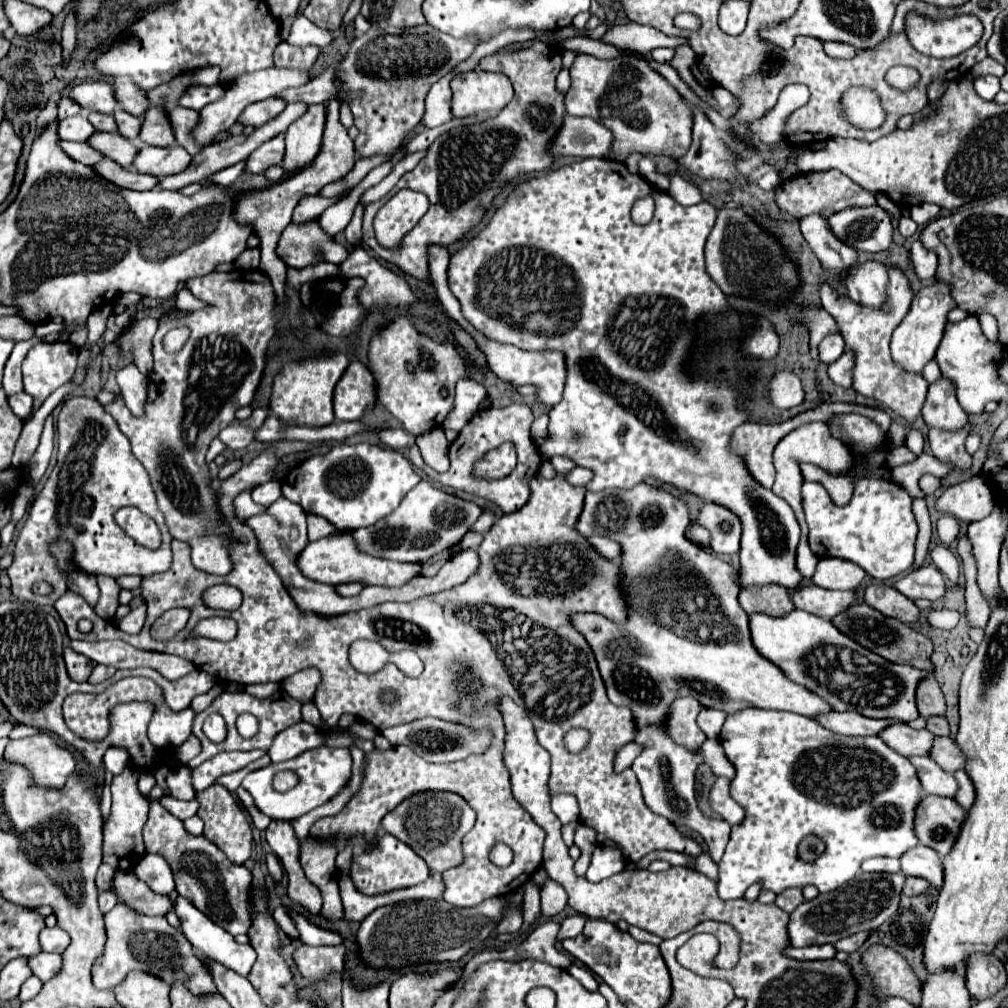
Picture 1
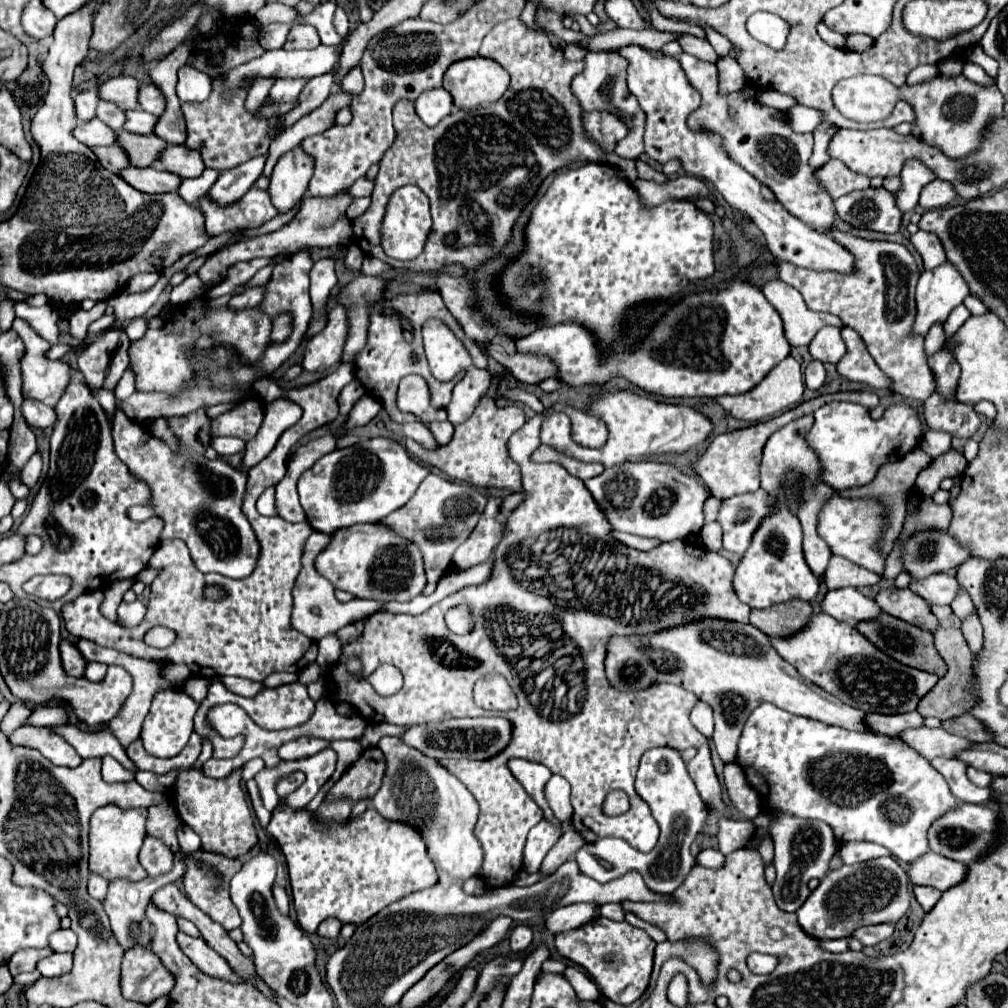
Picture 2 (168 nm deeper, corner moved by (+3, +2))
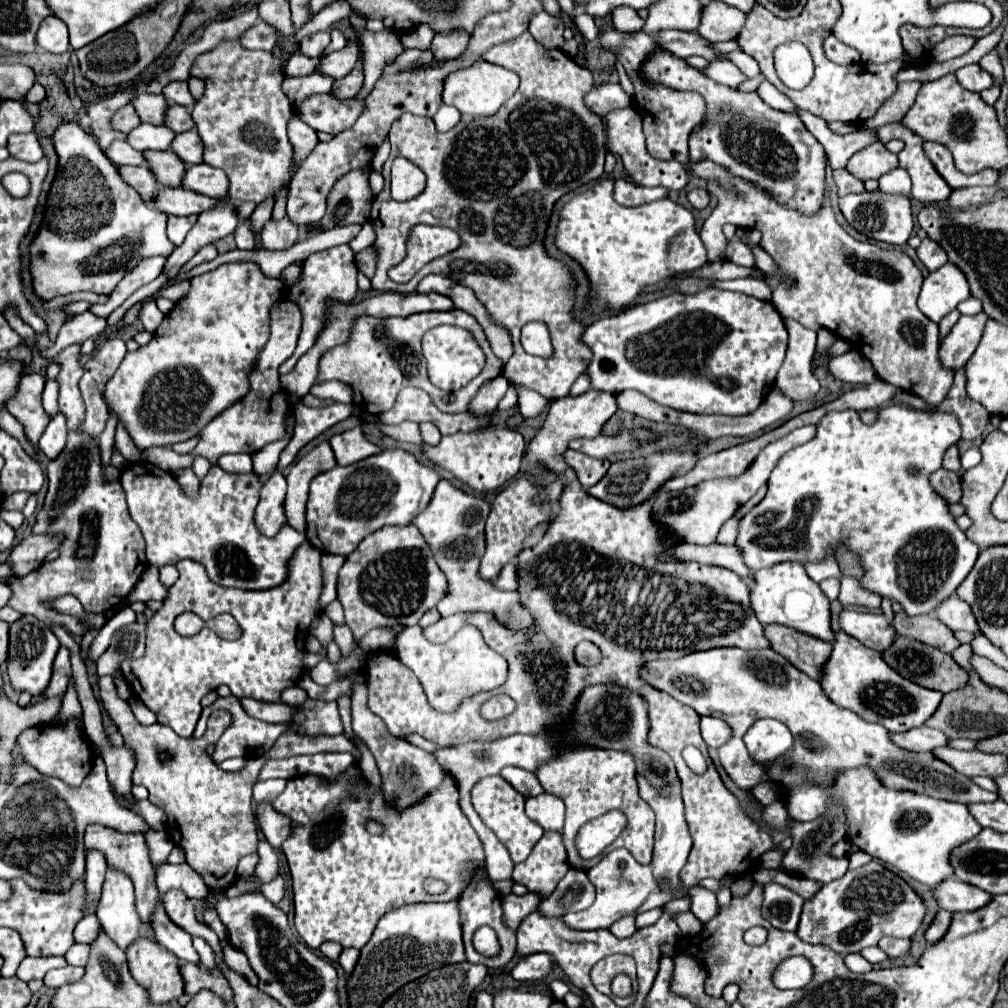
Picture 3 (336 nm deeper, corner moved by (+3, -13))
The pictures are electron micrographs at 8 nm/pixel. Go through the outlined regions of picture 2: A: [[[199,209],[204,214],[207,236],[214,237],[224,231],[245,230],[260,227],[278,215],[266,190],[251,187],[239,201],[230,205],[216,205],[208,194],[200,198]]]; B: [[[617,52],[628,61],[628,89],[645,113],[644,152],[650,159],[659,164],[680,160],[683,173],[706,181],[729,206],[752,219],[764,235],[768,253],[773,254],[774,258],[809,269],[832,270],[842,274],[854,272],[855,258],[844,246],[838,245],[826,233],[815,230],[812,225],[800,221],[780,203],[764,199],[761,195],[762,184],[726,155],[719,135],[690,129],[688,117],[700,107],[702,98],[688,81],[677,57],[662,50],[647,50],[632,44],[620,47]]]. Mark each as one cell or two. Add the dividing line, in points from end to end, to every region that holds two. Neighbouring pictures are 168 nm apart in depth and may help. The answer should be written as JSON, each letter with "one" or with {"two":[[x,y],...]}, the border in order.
{"A":"one","B":"one"}

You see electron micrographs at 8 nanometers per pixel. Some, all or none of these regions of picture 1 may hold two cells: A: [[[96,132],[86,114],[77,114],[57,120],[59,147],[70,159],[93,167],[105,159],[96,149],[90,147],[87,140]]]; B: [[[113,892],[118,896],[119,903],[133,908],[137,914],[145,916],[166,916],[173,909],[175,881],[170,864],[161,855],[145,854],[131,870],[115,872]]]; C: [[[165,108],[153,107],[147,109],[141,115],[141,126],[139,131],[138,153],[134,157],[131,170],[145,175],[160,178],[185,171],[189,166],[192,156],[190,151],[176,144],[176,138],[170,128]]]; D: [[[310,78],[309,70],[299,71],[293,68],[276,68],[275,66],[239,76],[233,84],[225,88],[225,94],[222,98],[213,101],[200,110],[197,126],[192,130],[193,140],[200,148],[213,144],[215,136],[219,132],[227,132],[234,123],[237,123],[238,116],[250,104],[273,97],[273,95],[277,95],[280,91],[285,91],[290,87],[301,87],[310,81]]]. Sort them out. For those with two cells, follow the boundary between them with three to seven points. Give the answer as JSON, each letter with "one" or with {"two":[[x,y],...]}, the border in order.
{"A":{"two":[[59,140],[73,140],[86,142]]},"B":{"two":[[132,869],[157,894],[169,895],[172,898]]},"C":{"two":[[140,145],[143,143],[157,146],[175,145]]},"D":"one"}

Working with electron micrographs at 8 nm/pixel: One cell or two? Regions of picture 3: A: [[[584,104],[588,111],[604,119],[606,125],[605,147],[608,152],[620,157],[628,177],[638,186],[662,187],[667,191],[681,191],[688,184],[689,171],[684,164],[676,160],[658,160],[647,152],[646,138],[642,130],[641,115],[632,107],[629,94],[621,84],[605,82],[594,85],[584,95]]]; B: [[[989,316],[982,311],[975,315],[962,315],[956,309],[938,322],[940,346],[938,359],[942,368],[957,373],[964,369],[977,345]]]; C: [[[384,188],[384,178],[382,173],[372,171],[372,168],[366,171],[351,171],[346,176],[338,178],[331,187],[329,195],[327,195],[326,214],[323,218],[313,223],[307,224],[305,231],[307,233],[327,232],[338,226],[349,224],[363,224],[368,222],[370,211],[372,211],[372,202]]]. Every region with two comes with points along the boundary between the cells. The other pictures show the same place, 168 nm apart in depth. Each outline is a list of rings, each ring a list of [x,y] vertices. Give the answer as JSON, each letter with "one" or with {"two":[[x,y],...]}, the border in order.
{"A":{"two":[[631,107],[610,111],[604,118]]},"B":{"two":[[962,315],[954,323],[948,334],[941,340]]},"C":{"two":[[371,170],[368,173],[368,187],[374,196]]}}

